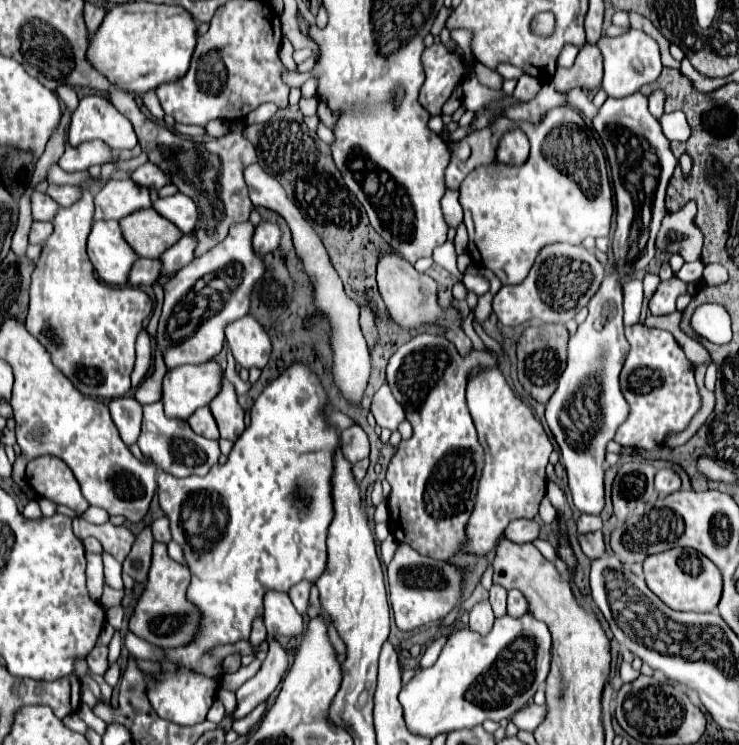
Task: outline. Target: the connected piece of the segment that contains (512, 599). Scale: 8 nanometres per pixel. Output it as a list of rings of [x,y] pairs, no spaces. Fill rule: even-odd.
[[[516,589],[508,591],[508,613],[510,613],[512,617],[520,617],[520,615],[524,615],[526,611],[528,611],[526,597],[524,597],[520,591],[516,591]]]

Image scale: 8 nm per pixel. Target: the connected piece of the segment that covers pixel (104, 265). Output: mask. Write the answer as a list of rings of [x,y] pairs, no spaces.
[[[96,221],[88,237],[88,257],[102,281],[108,285],[128,285],[128,273],[138,259],[122,237],[118,221]]]

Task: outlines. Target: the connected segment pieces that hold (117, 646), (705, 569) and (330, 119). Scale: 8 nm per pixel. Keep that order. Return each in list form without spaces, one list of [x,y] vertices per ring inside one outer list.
[[[116,631],[112,635],[112,641],[110,641],[108,647],[110,647],[110,665],[112,665],[120,657],[120,649],[122,649],[122,635],[120,635],[120,631]]]
[[[670,549],[656,553],[644,559],[644,577],[654,595],[658,595],[674,611],[702,611],[710,613],[716,609],[722,593],[722,575],[716,565],[700,555],[698,551],[688,549]]]
[[[318,97],[318,103],[320,103],[320,105],[318,105],[318,117],[320,117],[320,121],[332,129],[332,125],[336,123],[336,115],[328,109],[328,105],[326,105],[320,97]]]

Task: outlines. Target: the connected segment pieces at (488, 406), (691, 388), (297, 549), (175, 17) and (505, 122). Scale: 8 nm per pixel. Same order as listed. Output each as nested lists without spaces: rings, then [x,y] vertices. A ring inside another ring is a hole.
[[[482,369],[480,375],[470,379],[466,401],[478,431],[478,441],[484,447],[486,461],[478,481],[476,505],[466,525],[466,541],[462,543],[460,553],[484,557],[494,549],[510,521],[520,517],[534,519],[534,509],[538,515],[538,505],[546,491],[546,465],[552,453],[552,443],[542,423],[512,393],[498,369]]]
[[[638,323],[626,327],[626,339],[632,349],[626,357],[620,385],[630,405],[630,415],[616,431],[614,441],[622,447],[652,449],[652,445],[664,445],[670,433],[680,433],[690,425],[692,417],[700,411],[702,397],[694,381],[694,365],[690,365],[670,333]]]
[[[294,361],[288,369],[284,369],[284,373],[280,373],[280,377],[276,377],[254,401],[252,405],[252,417],[250,417],[250,425],[244,429],[244,433],[238,437],[238,441],[234,443],[228,461],[224,465],[216,463],[214,469],[210,469],[210,473],[206,477],[198,477],[198,475],[190,475],[186,479],[178,479],[178,477],[170,477],[166,473],[158,475],[158,501],[160,507],[164,509],[164,513],[170,519],[170,529],[172,529],[172,539],[178,541],[184,549],[184,557],[186,557],[186,565],[192,571],[192,583],[188,587],[188,599],[194,601],[194,605],[200,609],[202,613],[202,629],[196,635],[194,643],[190,643],[188,647],[182,649],[166,649],[168,661],[162,665],[162,673],[156,675],[156,681],[148,683],[148,699],[154,707],[154,711],[162,717],[168,719],[176,725],[198,725],[202,721],[206,721],[206,713],[210,709],[210,705],[214,703],[214,695],[220,689],[220,681],[216,675],[216,665],[220,661],[212,659],[206,655],[206,651],[214,645],[224,645],[224,643],[236,643],[240,639],[248,639],[250,635],[250,627],[254,617],[262,615],[262,597],[266,591],[276,589],[276,591],[288,591],[292,585],[296,585],[302,579],[308,579],[312,583],[316,583],[316,579],[322,575],[322,571],[326,569],[326,535],[328,535],[328,527],[332,523],[334,517],[334,499],[332,499],[332,473],[334,473],[334,455],[336,449],[340,445],[340,433],[338,429],[326,419],[326,407],[328,407],[328,393],[322,387],[318,375],[314,371],[310,371],[308,365],[302,365],[298,361]]]
[[[128,1],[122,5],[116,5],[106,13],[106,19],[102,21],[100,29],[92,35],[88,59],[90,63],[116,87],[144,95],[158,85],[180,81],[186,75],[186,69],[190,67],[190,57],[194,55],[194,45],[198,43],[198,21],[186,13],[186,9],[176,5],[156,5],[148,1]]]
[[[570,105],[550,109],[540,123],[498,117],[494,125],[502,125],[502,131],[522,129],[530,141],[530,159],[522,167],[496,163],[494,153],[502,133],[494,133],[494,125],[490,125],[490,129],[482,127],[464,139],[472,151],[466,161],[456,157],[456,145],[450,149],[452,159],[446,167],[446,187],[460,187],[464,223],[471,225],[467,253],[475,263],[488,267],[502,285],[522,283],[540,249],[550,243],[574,245],[586,237],[596,239],[610,235],[614,201],[606,171],[606,155],[594,129],[582,129],[582,123],[582,115]],[[482,165],[490,167],[474,171]],[[530,171],[538,173],[538,181],[534,181]]]

